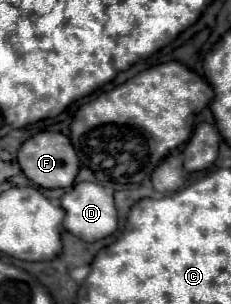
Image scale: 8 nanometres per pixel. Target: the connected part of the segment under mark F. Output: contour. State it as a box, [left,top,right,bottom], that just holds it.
[17,132,79,188]

